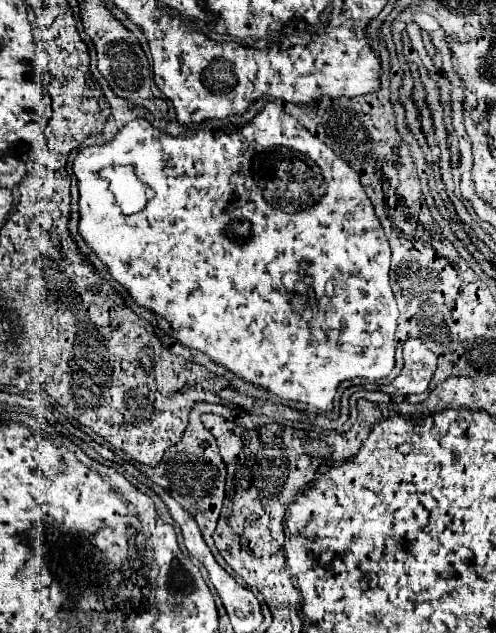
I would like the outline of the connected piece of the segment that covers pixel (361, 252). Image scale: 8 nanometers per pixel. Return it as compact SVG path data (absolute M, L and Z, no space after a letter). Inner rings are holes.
M268 102L264 106L264 110L260 110L250 122L246 122L242 126L226 126L222 130L206 128L194 136L184 136L184 138L174 138L174 136L158 130L156 126L152 126L146 118L136 118L136 120L128 122L122 130L118 130L110 142L82 148L78 152L78 156L74 158L74 174L78 178L78 190L80 190L78 232L80 232L82 240L106 264L110 276L126 288L130 298L140 308L154 312L160 318L160 322L170 326L170 336L174 338L174 342L180 342L182 346L186 346L190 350L204 352L214 364L234 372L238 378L242 378L244 382L248 382L256 388L264 388L282 400L292 400L292 402L302 402L302 404L314 406L322 412L332 410L336 390L344 380L352 380L358 376L370 376L370 380L382 380L392 372L398 308L396 308L396 300L394 300L394 294L392 294L390 282L388 282L390 246L388 246L384 230L374 214L374 206L360 184L358 172L354 168L350 168L348 162L338 158L314 134L310 134L296 118L286 114L280 104ZM116 164L134 164L136 174L156 192L156 196L152 198L152 204L146 204L144 212L136 212L136 216L124 216L120 210L116 210L116 204L112 204L112 194L106 190L104 182L98 180L100 178L98 172L102 168L116 166ZM300 260L312 262L308 274L312 276L315 295L320 297L316 301L317 309L306 307L301 319L290 314L288 292L282 284L282 274L286 272L286 268L298 264Z

